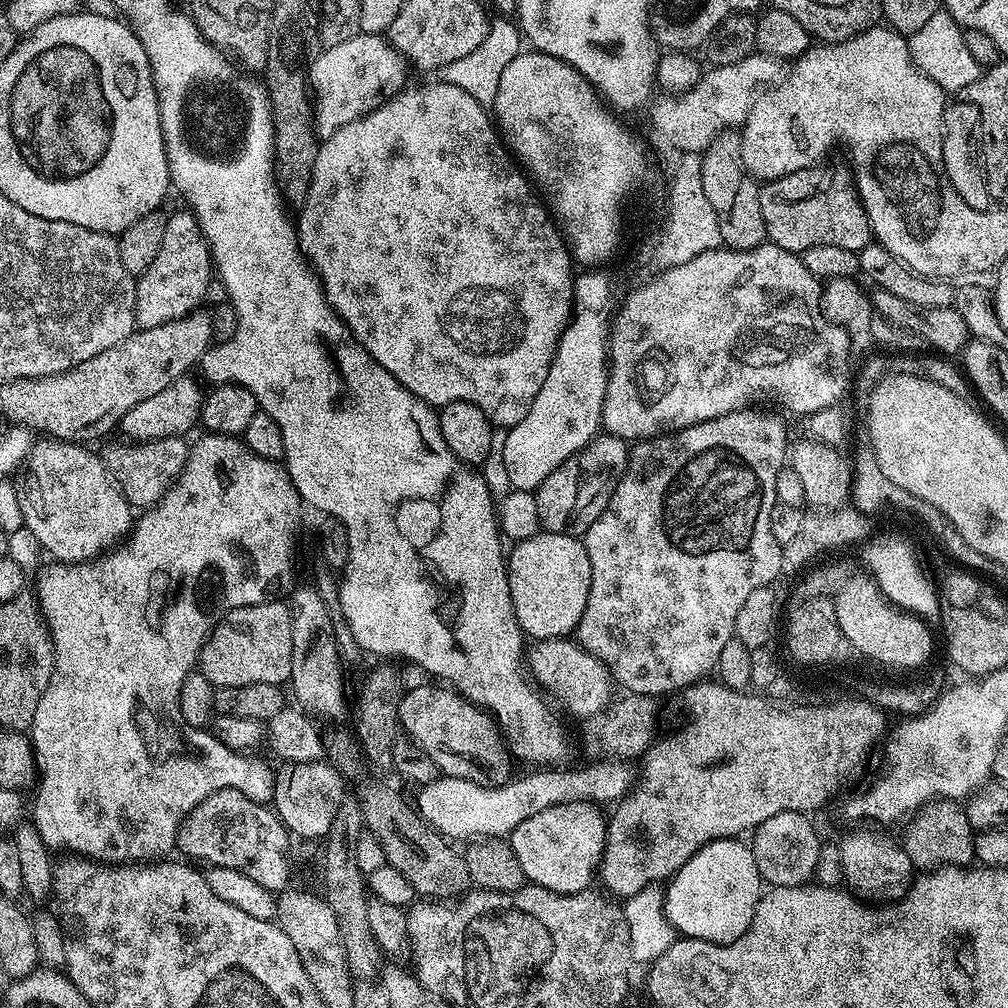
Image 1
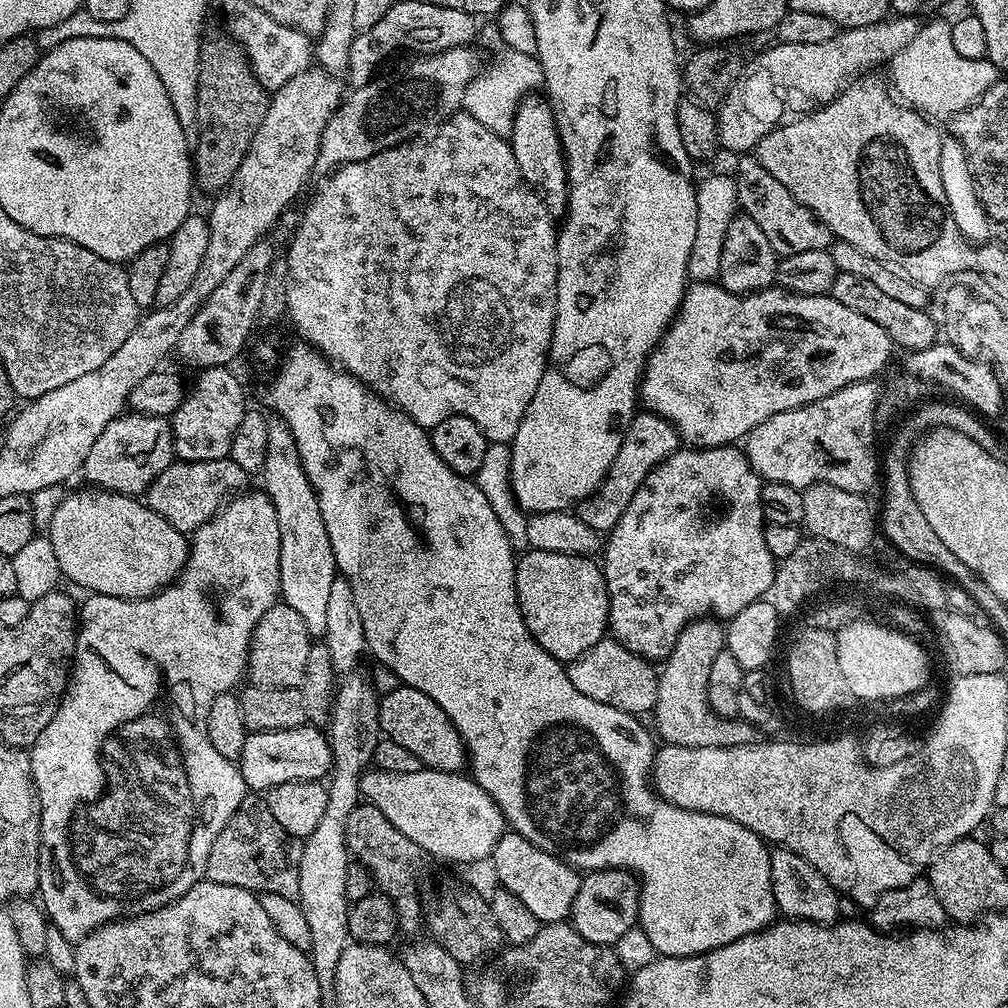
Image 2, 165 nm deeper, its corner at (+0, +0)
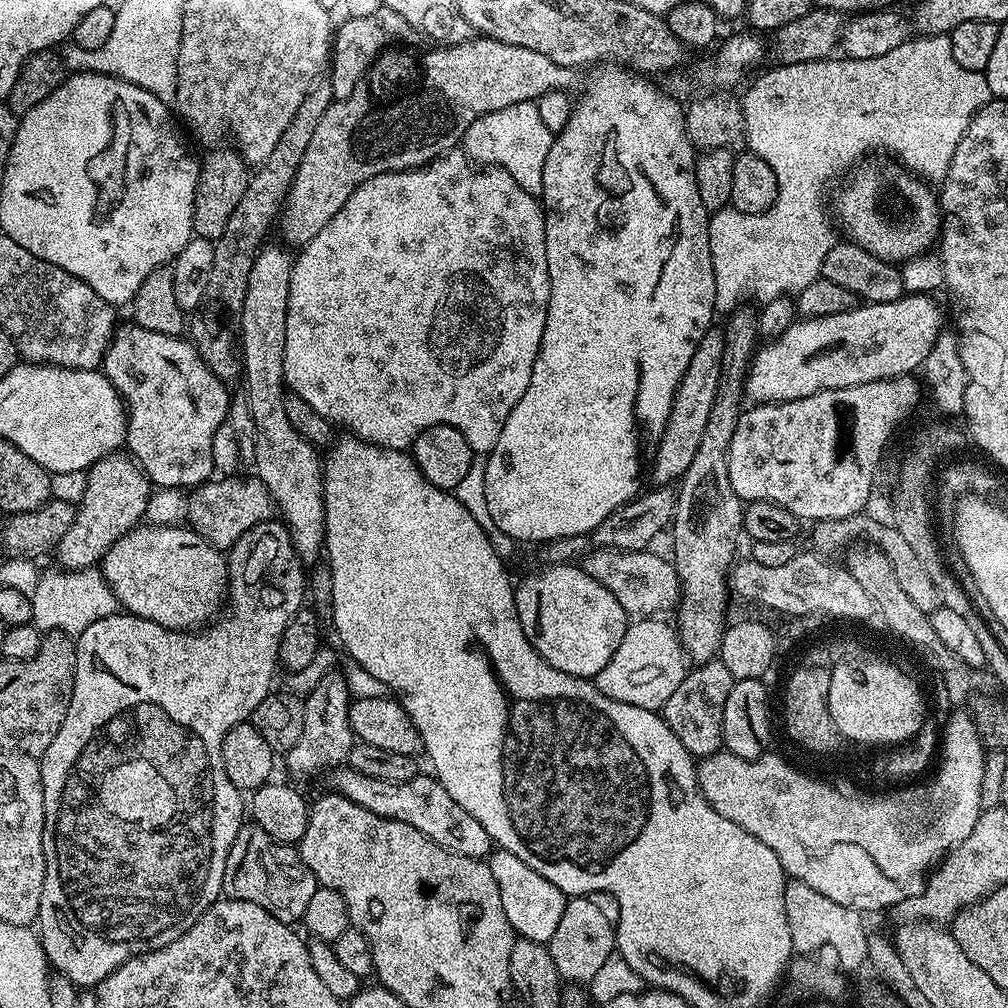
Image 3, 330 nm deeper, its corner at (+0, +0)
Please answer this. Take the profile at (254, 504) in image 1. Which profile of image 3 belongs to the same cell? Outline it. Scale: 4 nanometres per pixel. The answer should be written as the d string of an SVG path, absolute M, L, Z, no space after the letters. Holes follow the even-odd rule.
M271 519L246 530L246 534L242 534L242 538L238 538L238 542L232 544L226 559L228 561L226 600L229 605L232 603L232 609L228 613L225 611L215 622L209 623L199 634L192 630L173 632L171 628L163 628L146 618L138 618L131 614L113 614L99 618L87 626L76 640L76 681L70 698L70 710L66 718L62 718L62 726L58 726L54 742L46 746L44 755L38 760L44 791L46 862L38 935L49 965L59 975L68 978L77 989L95 989L115 968L122 966L130 958L158 950L174 942L174 938L182 938L182 934L186 934L186 930L194 926L194 922L201 914L213 902L221 899L226 860L230 848L234 846L234 838L240 825L246 820L245 797L234 783L230 782L223 766L223 739L231 728L247 721L258 705L273 691L272 679L275 678L276 668L278 669L280 664L282 634L286 634L286 626L290 626L294 614L298 614L306 604L306 565L294 550L294 542L283 523Z

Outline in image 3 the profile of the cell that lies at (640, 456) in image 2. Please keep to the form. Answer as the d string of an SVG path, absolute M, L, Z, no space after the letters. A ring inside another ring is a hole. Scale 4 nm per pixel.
M713 326L698 342L694 358L690 358L688 373L682 378L678 390L672 399L672 409L666 413L668 420L664 424L664 433L660 436L660 445L656 448L656 465L652 468L652 484L672 486L681 476L690 470L694 454L698 454L698 445L702 443L702 433L706 431L706 422L710 419L710 410L714 410L714 398L718 394L718 378L722 374L722 352L724 337L719 327Z

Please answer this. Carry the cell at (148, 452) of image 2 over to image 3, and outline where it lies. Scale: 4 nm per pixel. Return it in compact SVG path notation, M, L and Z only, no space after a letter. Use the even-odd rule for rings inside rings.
M128 454L103 456L88 469L86 475L86 494L78 502L74 522L70 530L66 530L62 542L58 542L54 553L55 563L70 572L95 569L110 546L147 517L148 503L154 491L147 474Z

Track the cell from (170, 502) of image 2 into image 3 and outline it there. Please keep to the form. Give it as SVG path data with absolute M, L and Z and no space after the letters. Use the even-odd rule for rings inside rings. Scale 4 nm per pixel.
M212 478L207 482L191 489L190 495L186 500L186 520L190 525L193 532L197 532L202 538L206 538L208 541L212 543L212 545L221 550L231 549L232 544L234 542L238 542L238 538L242 538L242 534L246 534L246 530L250 530L254 526L258 526L259 524L264 524L267 520L273 519L277 515L278 509L275 502L272 501L272 495L270 494L270 490L266 490L266 486L262 483L262 481L258 478L251 478L252 480L244 481L244 480L236 480L240 478Z

